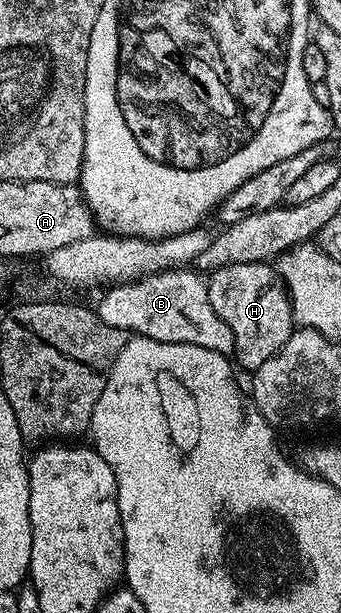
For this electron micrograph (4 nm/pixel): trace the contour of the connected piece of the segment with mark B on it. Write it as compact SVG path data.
M165 269L139 280L111 285L106 290L110 291L96 305L96 313L104 324L139 338L151 338L168 344L196 344L212 352L233 355L232 328L216 316L216 308L212 308L212 300L208 300L206 283L207 279L193 269Z

